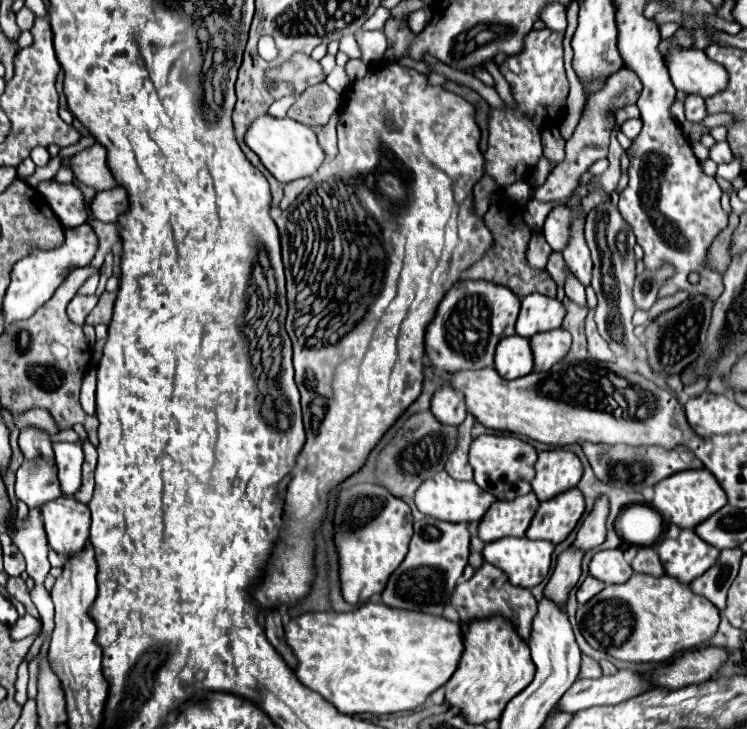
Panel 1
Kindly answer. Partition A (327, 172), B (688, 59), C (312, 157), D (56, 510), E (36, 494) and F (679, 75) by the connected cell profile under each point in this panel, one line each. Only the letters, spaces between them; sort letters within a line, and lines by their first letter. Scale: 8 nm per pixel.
A
B F
C
D
E

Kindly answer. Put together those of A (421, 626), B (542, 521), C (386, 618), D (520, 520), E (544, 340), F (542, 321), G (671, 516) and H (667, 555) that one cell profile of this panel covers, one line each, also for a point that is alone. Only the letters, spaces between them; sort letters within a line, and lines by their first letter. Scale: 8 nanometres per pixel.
A C
B
D
E
F
G
H

